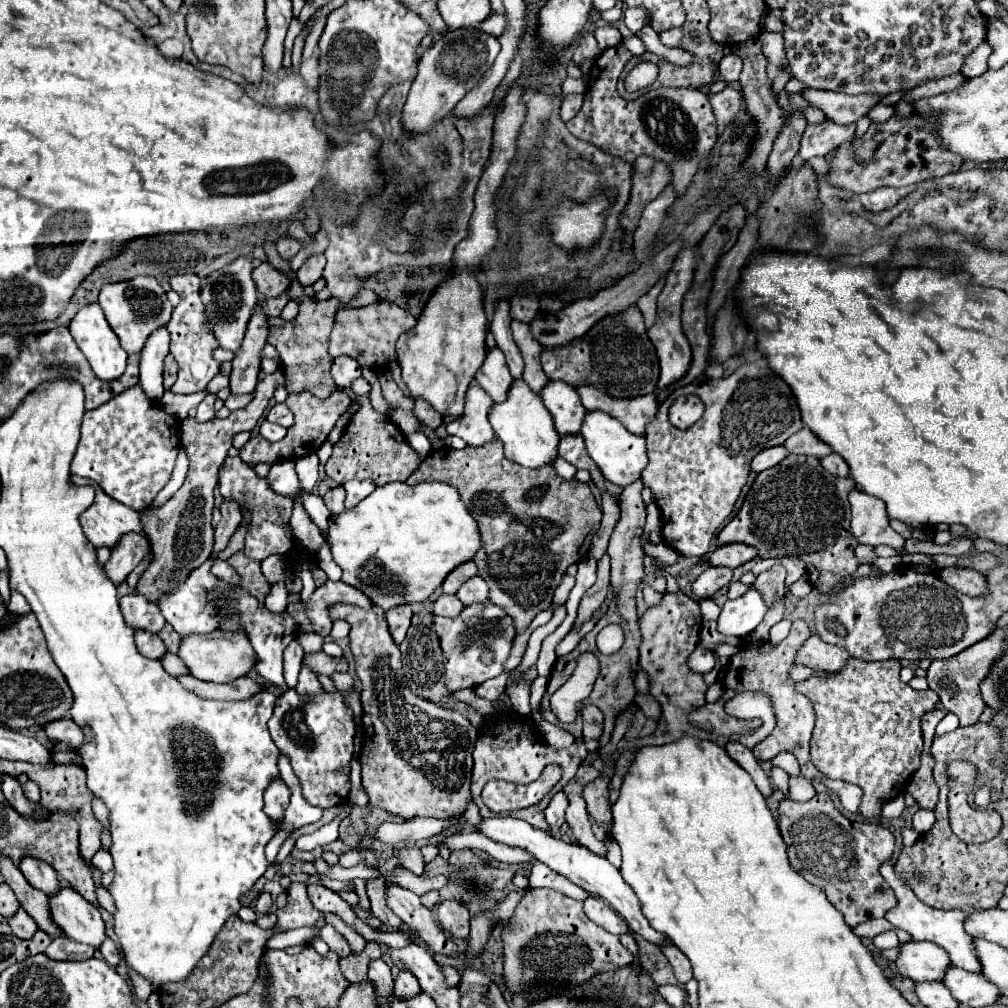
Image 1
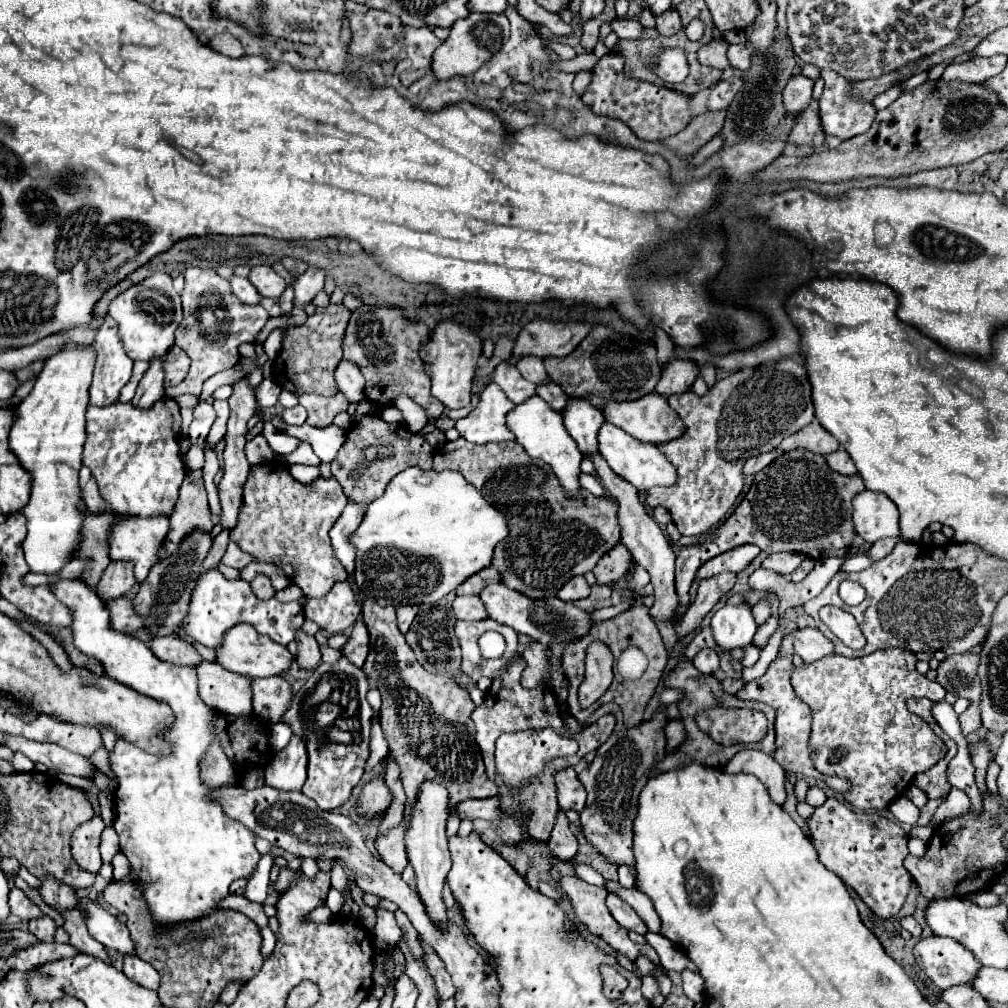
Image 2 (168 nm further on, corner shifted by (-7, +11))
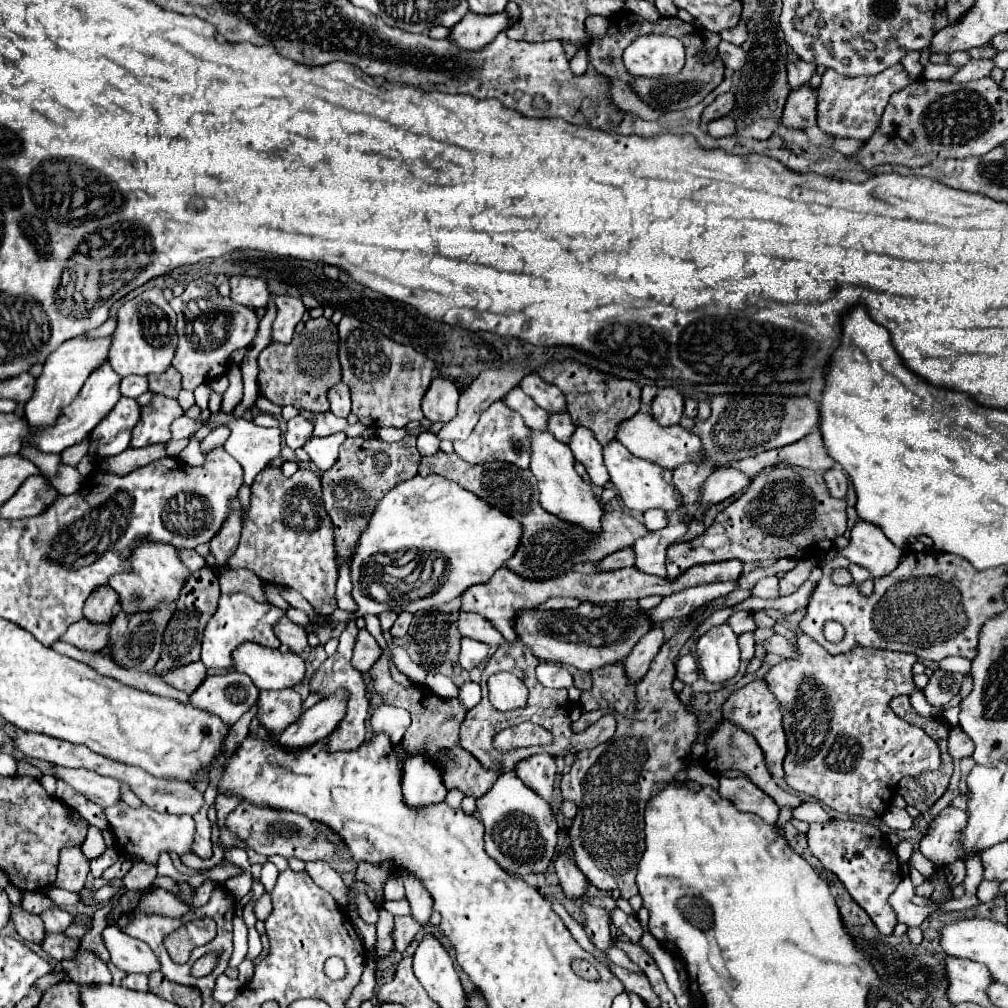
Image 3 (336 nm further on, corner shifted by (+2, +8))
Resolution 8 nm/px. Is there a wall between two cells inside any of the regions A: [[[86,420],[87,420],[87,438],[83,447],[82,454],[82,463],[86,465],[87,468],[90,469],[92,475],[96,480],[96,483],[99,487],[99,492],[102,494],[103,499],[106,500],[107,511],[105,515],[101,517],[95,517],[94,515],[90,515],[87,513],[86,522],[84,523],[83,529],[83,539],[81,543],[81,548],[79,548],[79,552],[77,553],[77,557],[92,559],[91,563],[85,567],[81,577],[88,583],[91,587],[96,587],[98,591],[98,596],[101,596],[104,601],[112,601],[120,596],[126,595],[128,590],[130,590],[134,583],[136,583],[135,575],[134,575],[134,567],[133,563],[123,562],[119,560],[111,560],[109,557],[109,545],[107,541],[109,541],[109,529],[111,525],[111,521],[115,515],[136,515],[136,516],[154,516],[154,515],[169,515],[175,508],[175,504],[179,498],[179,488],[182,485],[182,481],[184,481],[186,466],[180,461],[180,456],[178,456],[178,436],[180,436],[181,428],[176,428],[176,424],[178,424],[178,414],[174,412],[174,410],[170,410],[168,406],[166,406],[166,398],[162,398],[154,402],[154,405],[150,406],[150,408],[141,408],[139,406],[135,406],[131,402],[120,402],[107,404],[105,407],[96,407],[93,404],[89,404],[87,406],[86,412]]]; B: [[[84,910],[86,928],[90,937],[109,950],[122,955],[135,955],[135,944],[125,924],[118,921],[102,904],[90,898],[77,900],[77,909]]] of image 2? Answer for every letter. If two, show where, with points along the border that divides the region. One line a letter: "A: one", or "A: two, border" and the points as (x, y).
A: two, border (111, 560), (103, 569), (95, 586)
B: one

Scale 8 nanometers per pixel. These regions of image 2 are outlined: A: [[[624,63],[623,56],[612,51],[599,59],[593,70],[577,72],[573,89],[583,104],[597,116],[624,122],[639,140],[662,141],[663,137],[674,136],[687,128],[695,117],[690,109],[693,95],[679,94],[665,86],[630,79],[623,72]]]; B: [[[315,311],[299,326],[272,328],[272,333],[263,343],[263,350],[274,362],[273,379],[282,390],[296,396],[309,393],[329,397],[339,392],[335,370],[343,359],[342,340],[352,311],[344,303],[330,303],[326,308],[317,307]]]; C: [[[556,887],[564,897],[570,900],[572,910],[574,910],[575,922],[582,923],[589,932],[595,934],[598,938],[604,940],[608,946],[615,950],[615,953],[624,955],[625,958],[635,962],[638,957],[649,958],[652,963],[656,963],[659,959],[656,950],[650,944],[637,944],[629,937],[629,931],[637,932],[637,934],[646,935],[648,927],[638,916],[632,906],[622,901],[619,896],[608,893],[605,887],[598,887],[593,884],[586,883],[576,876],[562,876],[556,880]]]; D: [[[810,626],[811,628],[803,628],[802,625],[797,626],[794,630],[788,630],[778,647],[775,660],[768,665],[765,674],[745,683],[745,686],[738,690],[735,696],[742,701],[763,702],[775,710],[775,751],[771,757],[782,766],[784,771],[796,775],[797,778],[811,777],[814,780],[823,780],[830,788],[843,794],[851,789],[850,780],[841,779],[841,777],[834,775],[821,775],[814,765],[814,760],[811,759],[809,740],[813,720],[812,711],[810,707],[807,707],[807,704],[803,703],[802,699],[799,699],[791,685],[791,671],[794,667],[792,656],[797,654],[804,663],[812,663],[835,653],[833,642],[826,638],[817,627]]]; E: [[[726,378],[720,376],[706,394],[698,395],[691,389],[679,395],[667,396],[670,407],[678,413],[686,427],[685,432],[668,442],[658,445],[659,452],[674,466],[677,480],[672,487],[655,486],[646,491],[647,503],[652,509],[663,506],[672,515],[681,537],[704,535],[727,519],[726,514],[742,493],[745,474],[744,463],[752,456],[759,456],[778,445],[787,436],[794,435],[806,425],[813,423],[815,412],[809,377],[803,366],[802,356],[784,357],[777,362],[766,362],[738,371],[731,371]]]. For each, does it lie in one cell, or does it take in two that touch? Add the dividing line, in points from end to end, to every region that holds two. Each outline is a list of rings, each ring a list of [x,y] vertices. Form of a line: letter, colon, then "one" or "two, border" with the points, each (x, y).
A: two, border (591, 71), (590, 81), (581, 96)
B: two, border (283, 329), (281, 346), (273, 361)
C: two, border (609, 893), (604, 901), (607, 910), (628, 931)
D: two, border (800, 626), (792, 638), (792, 648), (795, 653)
E: one

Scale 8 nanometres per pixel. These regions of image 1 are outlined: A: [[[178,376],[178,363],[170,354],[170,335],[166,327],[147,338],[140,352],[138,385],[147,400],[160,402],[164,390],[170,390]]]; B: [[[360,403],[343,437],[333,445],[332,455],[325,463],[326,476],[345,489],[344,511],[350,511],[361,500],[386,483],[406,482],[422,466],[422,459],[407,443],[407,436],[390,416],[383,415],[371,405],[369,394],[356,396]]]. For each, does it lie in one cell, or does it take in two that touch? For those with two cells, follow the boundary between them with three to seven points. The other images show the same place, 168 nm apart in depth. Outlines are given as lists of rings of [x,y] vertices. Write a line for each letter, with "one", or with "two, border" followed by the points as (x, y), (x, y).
A: two, border (169, 354), (163, 360), (162, 387), (164, 389)
B: two, border (341, 485), (347, 480), (356, 478), (360, 480), (369, 479), (375, 486)

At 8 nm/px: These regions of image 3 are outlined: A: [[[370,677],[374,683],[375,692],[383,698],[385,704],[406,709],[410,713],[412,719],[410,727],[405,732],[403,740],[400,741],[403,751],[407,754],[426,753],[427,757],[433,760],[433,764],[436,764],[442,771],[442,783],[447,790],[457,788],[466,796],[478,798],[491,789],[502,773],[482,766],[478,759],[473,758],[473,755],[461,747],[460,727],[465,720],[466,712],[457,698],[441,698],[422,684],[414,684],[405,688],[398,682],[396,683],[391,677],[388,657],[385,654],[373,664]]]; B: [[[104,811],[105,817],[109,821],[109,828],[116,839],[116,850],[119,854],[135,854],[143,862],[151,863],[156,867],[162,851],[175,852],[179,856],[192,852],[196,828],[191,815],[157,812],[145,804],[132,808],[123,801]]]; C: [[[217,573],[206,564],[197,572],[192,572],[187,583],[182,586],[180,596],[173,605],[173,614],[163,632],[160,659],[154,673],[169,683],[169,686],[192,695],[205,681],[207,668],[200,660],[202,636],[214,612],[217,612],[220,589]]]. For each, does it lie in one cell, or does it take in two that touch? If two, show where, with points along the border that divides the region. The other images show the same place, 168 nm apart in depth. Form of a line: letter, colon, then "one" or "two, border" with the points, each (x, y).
A: one
B: one
C: two, border (200, 660), (178, 666), (161, 676)

